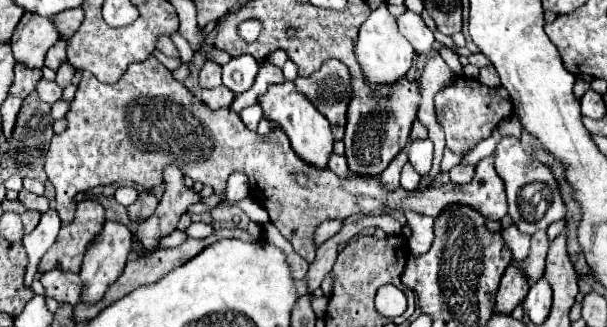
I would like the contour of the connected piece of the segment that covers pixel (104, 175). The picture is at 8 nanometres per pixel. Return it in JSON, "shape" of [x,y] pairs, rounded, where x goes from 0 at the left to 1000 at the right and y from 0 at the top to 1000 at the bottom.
{"shape":[[[244,174],[234,193],[217,193],[211,217],[185,260],[165,254],[155,229],[145,229],[135,217],[135,242],[125,278],[125,297],[115,321],[115,339],[109,346],[109,394],[99,413],[89,413],[82,431],[82,456],[76,468],[76,535],[86,554],[92,578],[92,645],[99,657],[102,688],[115,688],[122,676],[125,651],[125,590],[135,590],[142,578],[178,566],[178,560],[224,560],[237,578],[250,578],[267,560],[267,517],[270,498],[290,498],[297,523],[313,541],[316,554],[329,554],[343,572],[353,572],[359,602],[366,602],[372,578],[372,547],[386,523],[399,523],[412,547],[412,590],[415,609],[422,609],[445,657],[445,676],[458,694],[468,731],[474,731],[484,755],[484,768],[501,786],[507,804],[517,798],[524,749],[517,743],[517,706],[527,682],[540,670],[570,670],[577,657],[596,651],[613,657],[623,639],[633,645],[685,645],[692,657],[718,664],[738,621],[764,621],[791,645],[801,670],[824,676],[834,651],[834,590],[830,560],[817,535],[817,517],[811,511],[811,480],[801,480],[784,498],[781,547],[768,566],[725,566],[725,572],[699,572],[685,578],[682,590],[669,584],[666,572],[656,572],[652,584],[636,584],[623,541],[600,541],[600,535],[577,535],[570,547],[560,547],[544,517],[524,517],[504,492],[498,492],[478,450],[474,419],[465,394],[448,394],[442,413],[428,419],[418,401],[409,401],[392,352],[382,352],[379,327],[346,339],[333,309],[316,297],[316,284],[293,254],[283,223],[257,180]]]}

